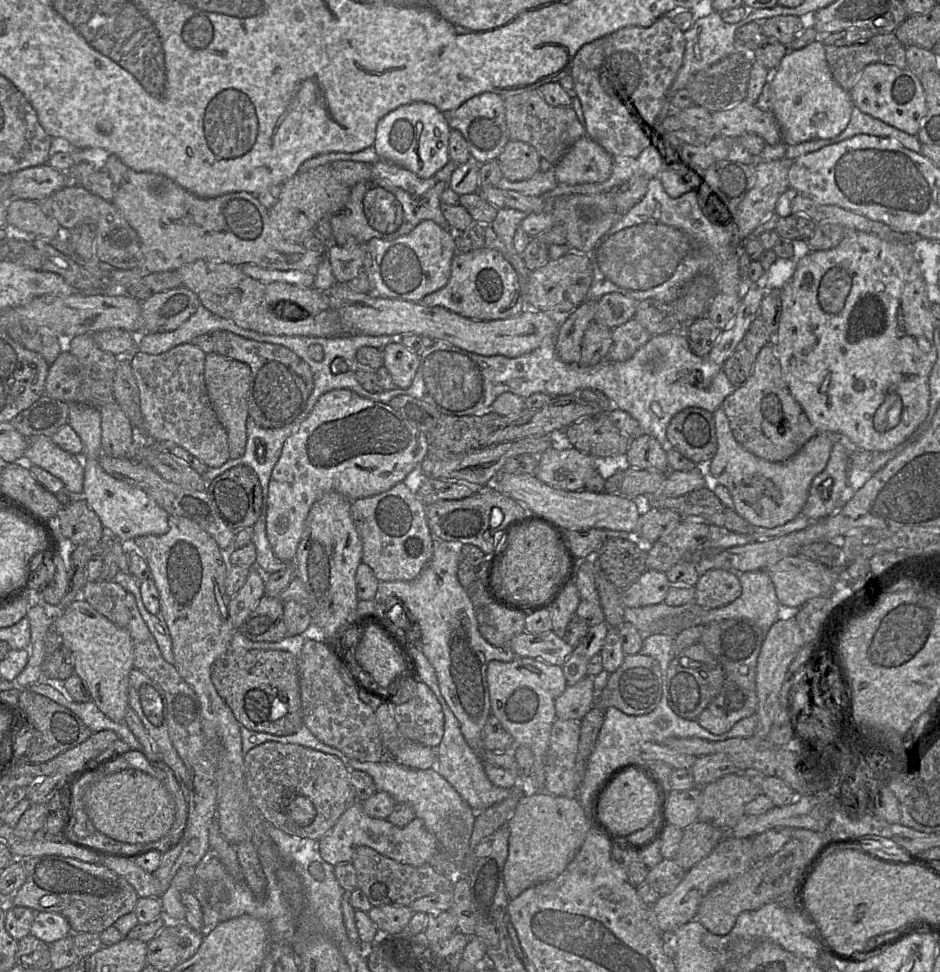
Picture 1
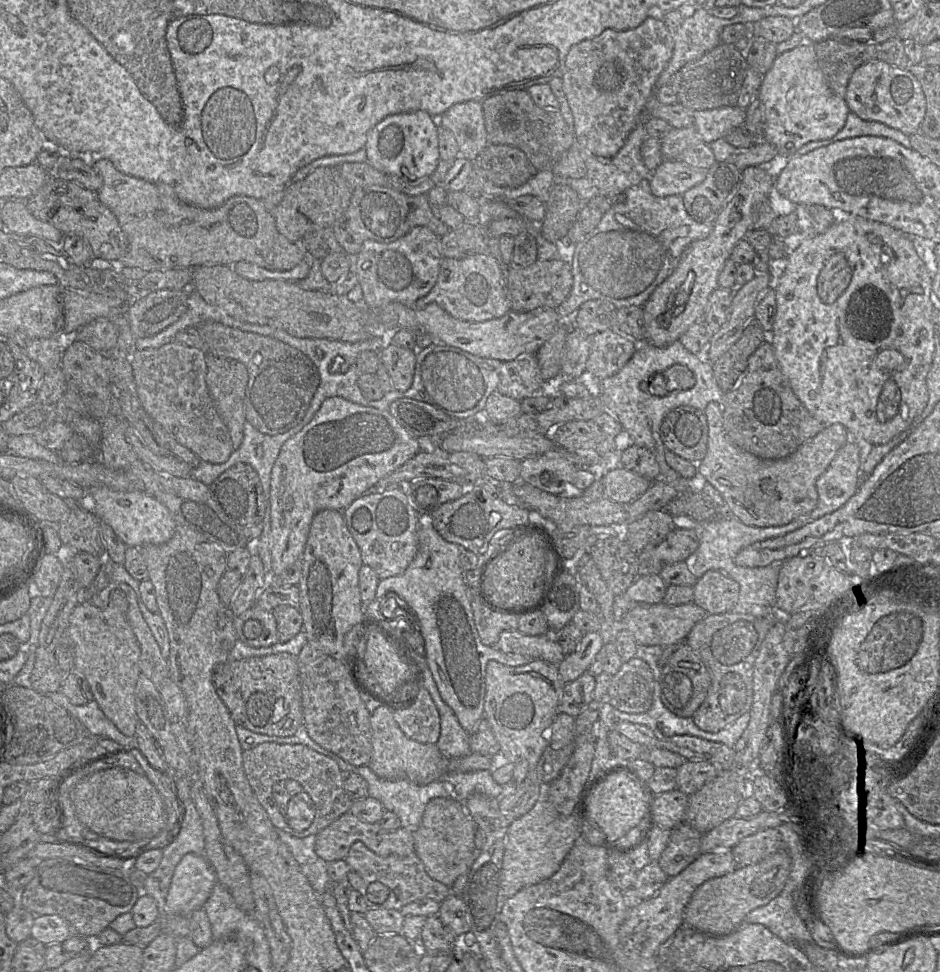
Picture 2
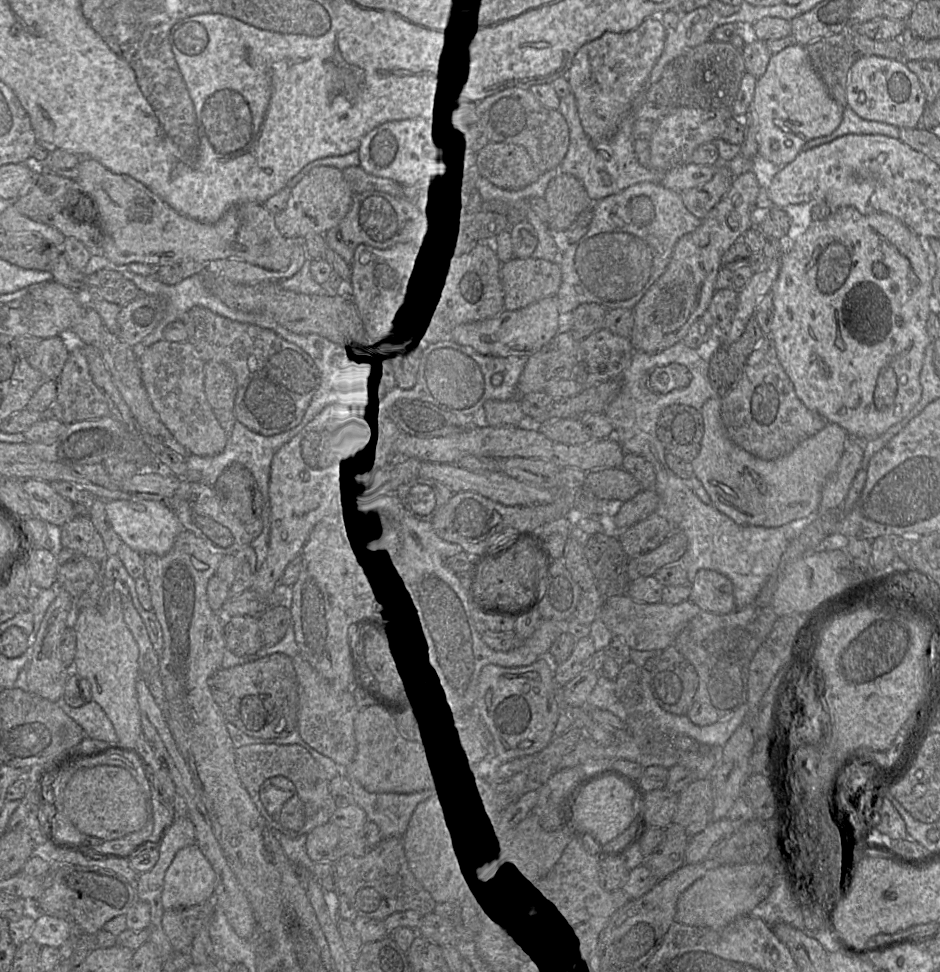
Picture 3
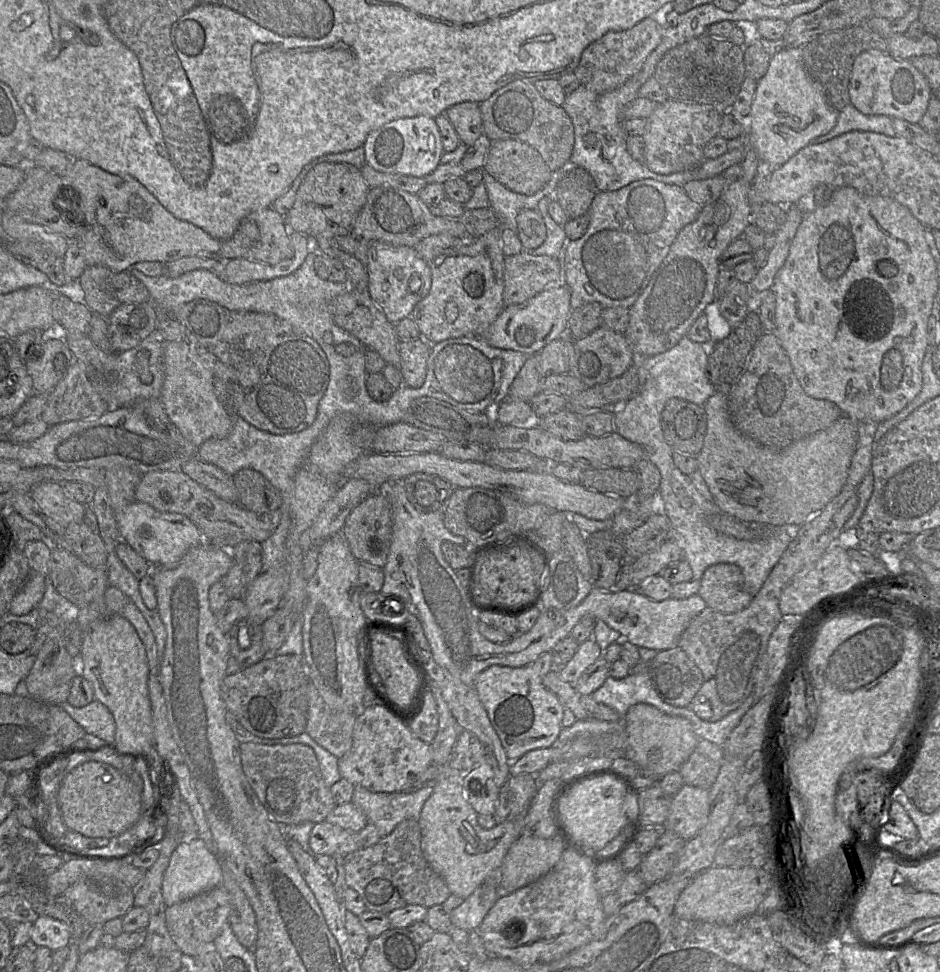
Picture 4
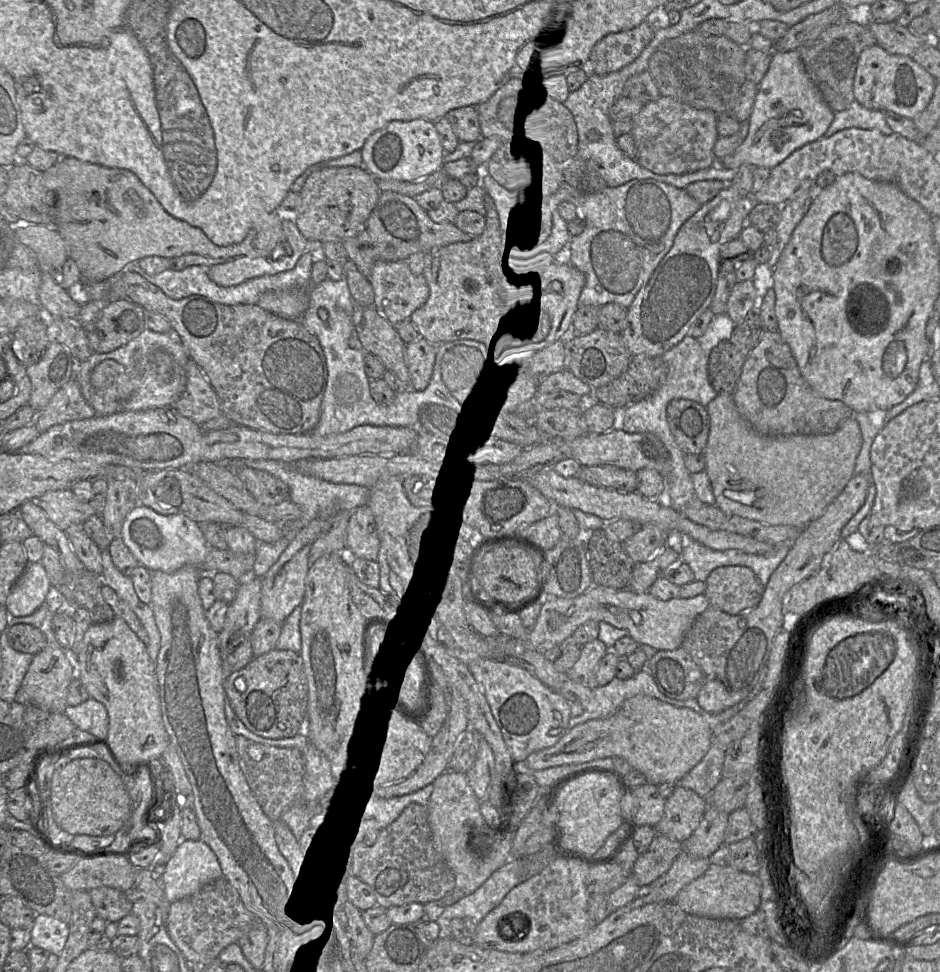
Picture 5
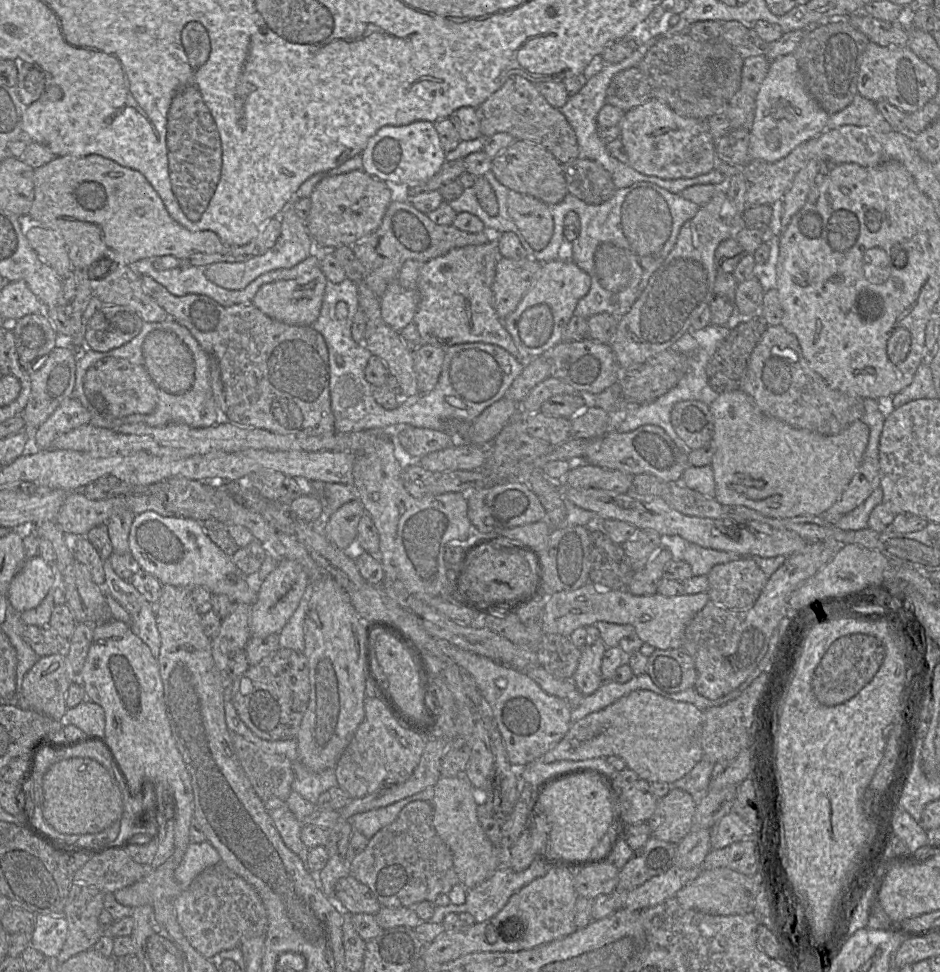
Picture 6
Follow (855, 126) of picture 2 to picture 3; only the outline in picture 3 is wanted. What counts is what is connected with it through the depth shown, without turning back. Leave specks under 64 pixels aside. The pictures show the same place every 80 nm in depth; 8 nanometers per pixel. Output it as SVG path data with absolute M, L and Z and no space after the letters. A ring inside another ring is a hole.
M850 107L843 110L842 121L838 128L828 136L819 137L806 142L802 150L829 143L847 134L858 135L885 135L894 139L900 137L900 129L891 124L868 121L859 117Z

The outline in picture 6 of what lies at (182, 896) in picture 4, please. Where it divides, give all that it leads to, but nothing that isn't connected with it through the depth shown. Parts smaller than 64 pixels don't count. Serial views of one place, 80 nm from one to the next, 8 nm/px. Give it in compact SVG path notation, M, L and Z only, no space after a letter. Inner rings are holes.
M209 841L190 842L185 854L175 870L175 879L182 889L187 888L193 879L208 867L220 863L218 851Z

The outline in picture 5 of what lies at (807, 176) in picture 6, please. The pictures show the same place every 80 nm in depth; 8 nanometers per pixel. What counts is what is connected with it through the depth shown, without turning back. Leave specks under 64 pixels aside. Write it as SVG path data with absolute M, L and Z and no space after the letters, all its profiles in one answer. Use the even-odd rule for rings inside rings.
M804 180L794 195L781 206L781 219L775 227L776 240L767 262L770 267L775 267L795 227L808 211L815 195L814 184L813 180Z

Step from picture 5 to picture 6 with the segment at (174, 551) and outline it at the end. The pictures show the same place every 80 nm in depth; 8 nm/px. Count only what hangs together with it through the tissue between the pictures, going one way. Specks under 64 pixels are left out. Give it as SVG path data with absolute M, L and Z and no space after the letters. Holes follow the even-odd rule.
M146 511L134 517L129 533L129 547L140 568L155 576L162 585L184 588L204 587L212 594L225 594L236 604L252 605L258 584L245 576L207 535L203 524L192 518L164 517Z

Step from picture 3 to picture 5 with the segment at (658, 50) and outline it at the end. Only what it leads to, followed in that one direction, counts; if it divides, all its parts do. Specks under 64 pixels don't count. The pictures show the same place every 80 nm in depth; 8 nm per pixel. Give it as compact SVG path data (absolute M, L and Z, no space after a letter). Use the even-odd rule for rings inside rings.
M648 22L626 31L610 33L593 47L588 59L590 75L606 75L633 62L650 43L655 31Z

